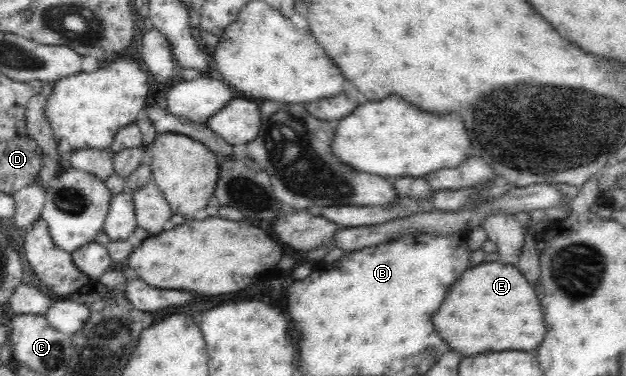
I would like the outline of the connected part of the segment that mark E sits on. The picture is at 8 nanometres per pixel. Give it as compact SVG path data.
M497 257L462 273L431 320L448 347L464 357L486 351L536 350L547 332L534 287L514 263L504 263Z

